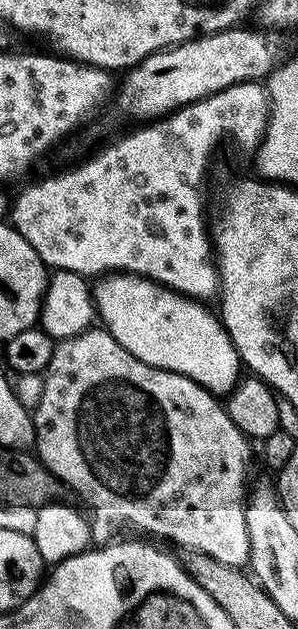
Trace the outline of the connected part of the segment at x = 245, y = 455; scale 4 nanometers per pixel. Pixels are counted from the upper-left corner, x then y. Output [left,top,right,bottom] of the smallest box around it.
[33,327,250,566]

